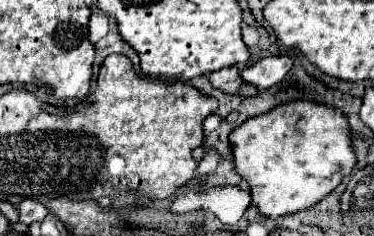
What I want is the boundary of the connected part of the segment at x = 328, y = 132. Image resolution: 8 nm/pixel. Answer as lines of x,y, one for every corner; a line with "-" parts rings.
291,101
247,119
231,131
229,143
235,171
251,187
251,205
271,219
317,205
355,165
345,117
311,101

